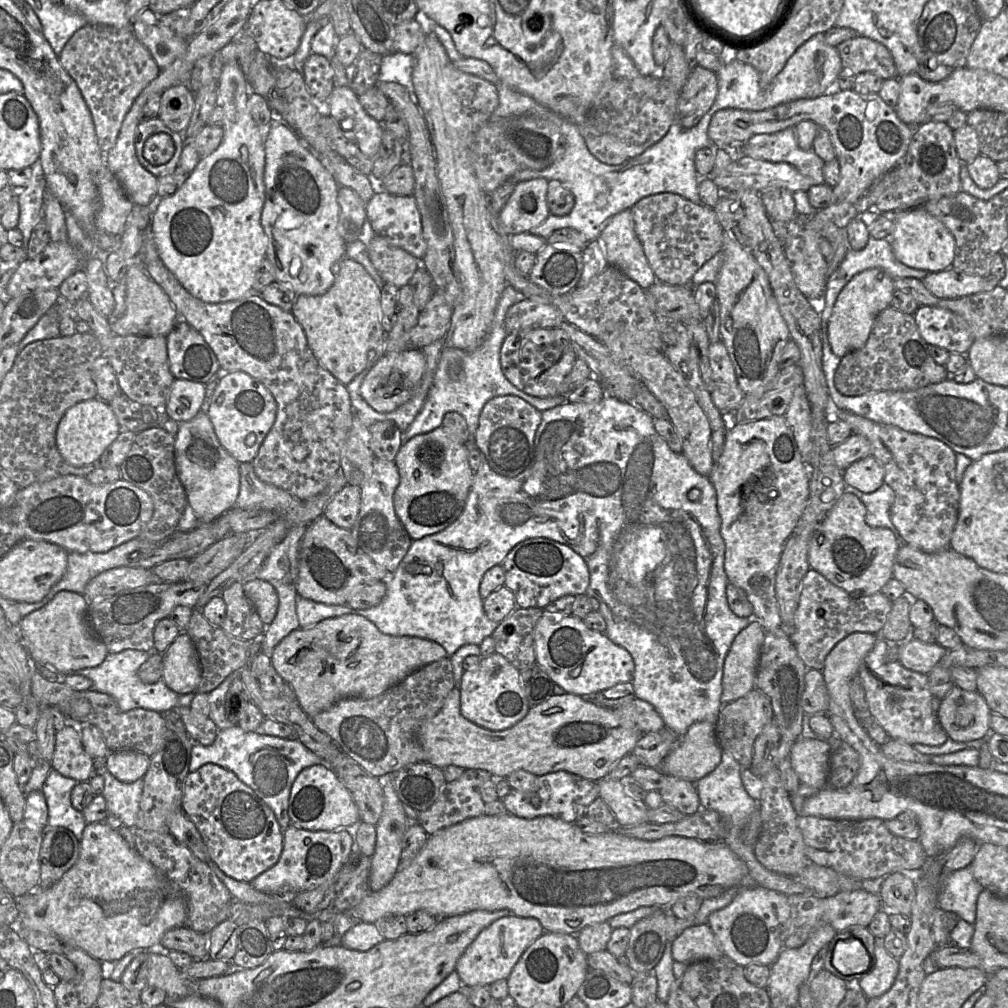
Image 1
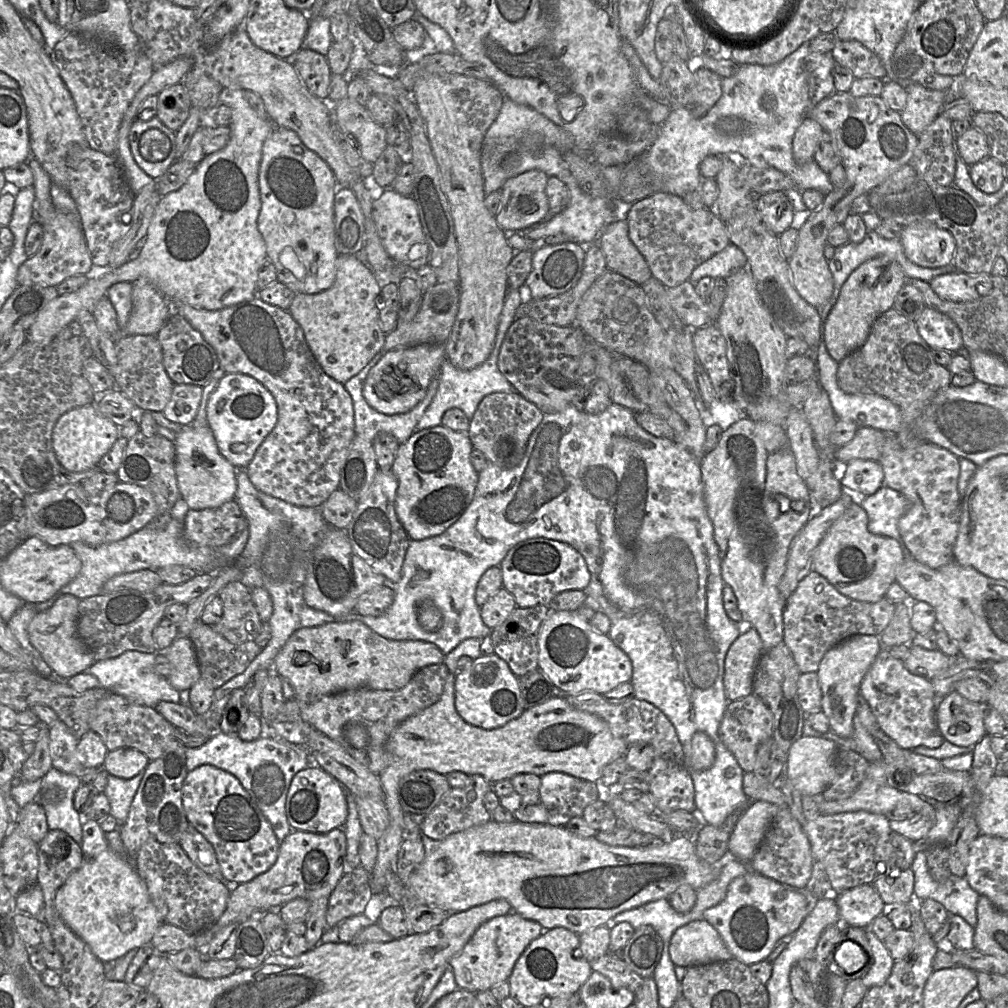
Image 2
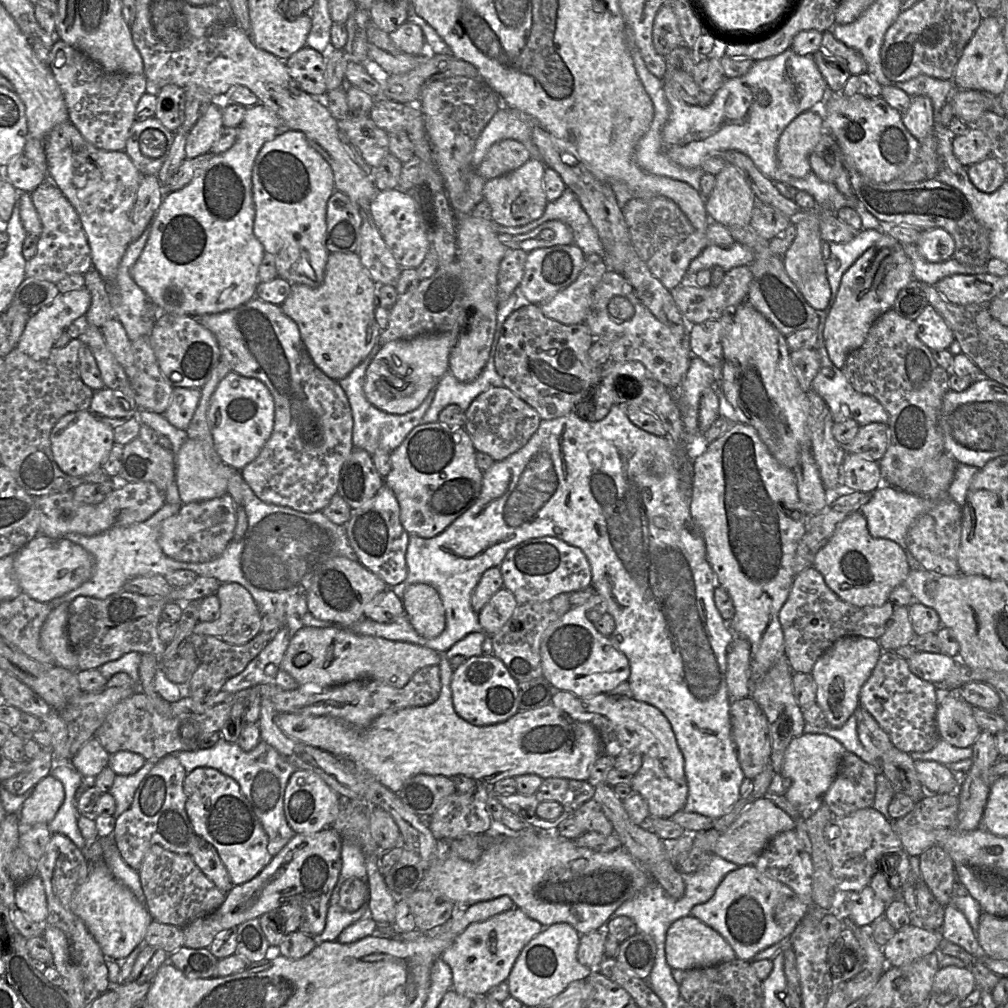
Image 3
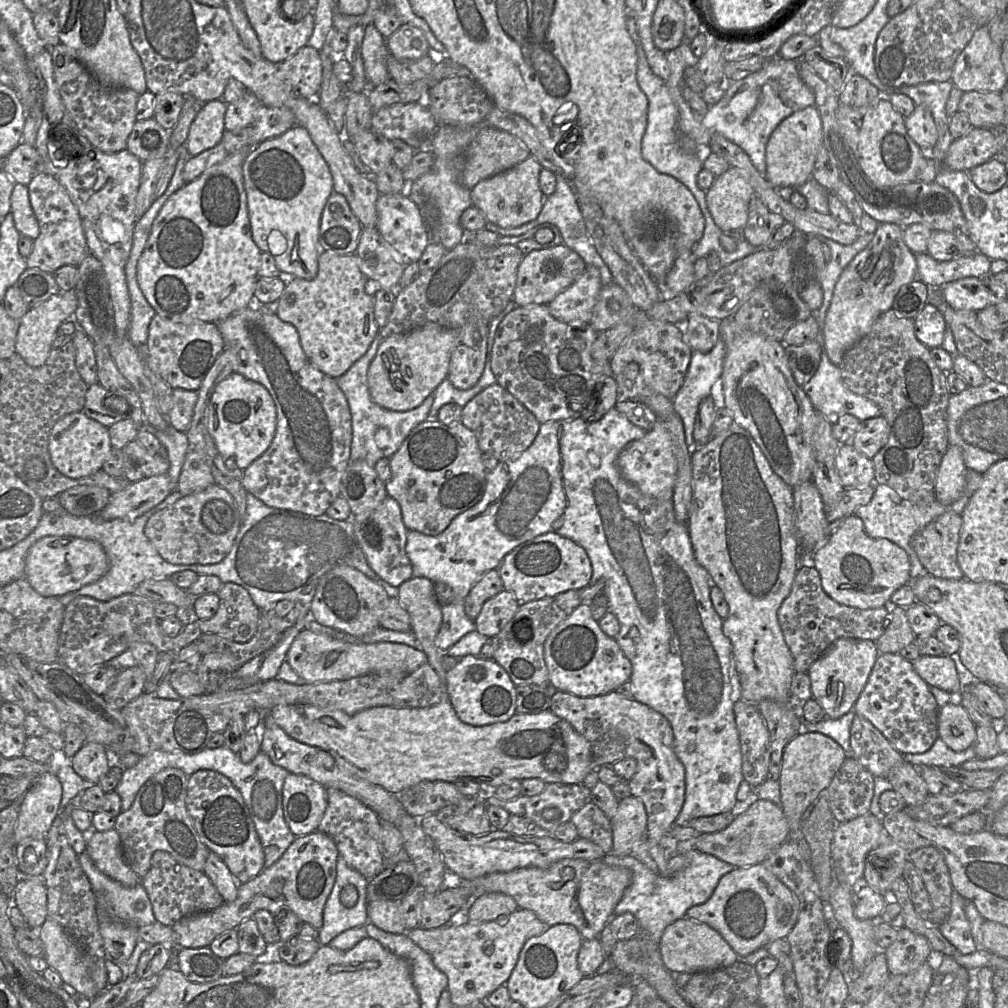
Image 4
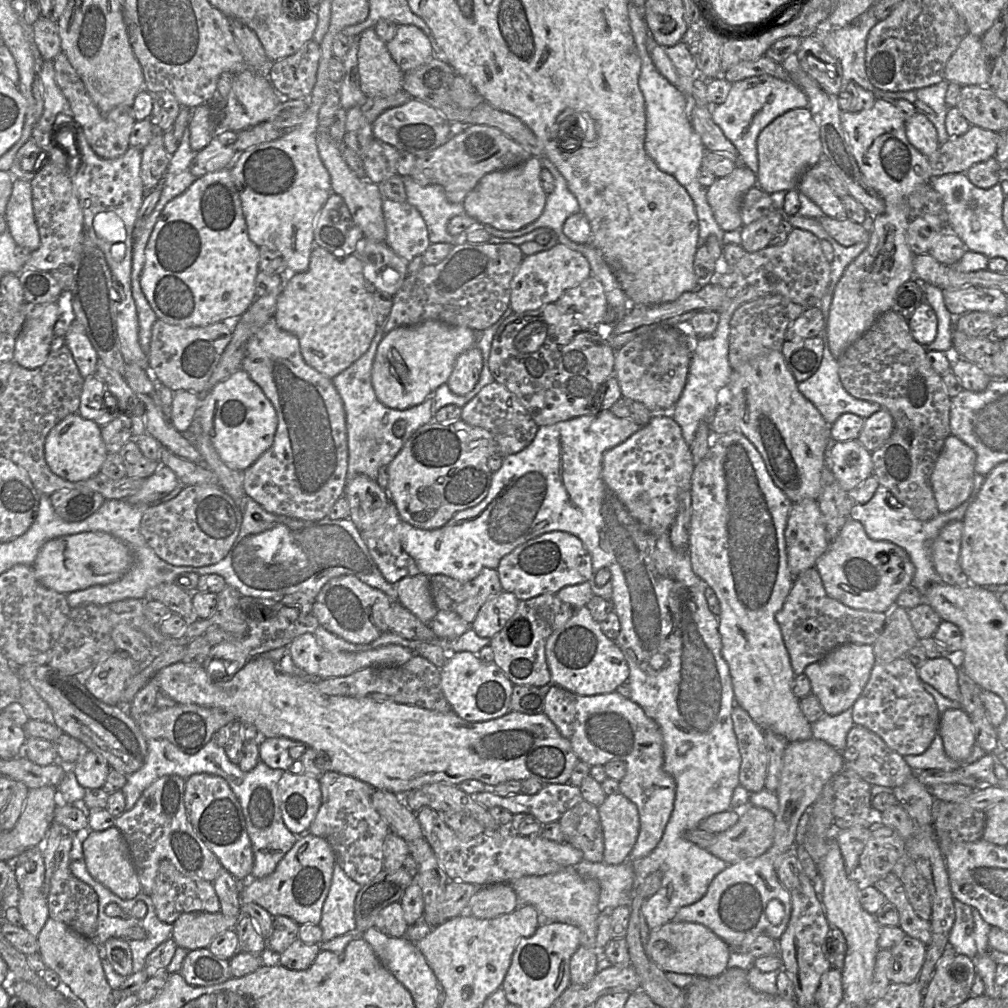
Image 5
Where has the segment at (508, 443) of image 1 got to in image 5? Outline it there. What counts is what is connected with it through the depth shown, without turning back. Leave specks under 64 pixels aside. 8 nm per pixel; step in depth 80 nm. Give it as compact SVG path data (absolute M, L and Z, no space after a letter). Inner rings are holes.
M496 381L486 385L461 409L460 418L465 423L484 428L491 433L497 444L499 455L503 457L516 454L526 448L533 441L539 428L518 398Z

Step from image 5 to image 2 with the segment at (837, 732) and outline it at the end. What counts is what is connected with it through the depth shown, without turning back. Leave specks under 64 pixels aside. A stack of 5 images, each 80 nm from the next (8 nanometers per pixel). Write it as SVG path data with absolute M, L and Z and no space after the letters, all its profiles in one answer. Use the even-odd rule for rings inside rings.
M855 714L853 717L853 734L849 738L842 738L831 730L825 733L814 730L807 717L804 719L802 735L808 737L820 737L834 741L841 749L852 750L859 753L869 763L882 760L882 754L875 739L860 722Z

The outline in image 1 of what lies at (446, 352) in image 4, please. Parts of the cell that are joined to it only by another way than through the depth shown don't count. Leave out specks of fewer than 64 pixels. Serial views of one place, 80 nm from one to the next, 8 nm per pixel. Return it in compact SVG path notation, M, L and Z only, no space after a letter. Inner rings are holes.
M419 348L386 352L371 368L360 386L361 397L379 413L392 412L408 402L419 387L426 369L426 358Z

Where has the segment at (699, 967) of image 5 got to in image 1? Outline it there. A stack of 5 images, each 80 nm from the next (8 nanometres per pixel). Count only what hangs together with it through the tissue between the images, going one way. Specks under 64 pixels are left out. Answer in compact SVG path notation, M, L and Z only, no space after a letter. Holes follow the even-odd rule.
M700 924L683 930L672 943L675 961L691 964L696 961L719 958L723 951L708 924Z

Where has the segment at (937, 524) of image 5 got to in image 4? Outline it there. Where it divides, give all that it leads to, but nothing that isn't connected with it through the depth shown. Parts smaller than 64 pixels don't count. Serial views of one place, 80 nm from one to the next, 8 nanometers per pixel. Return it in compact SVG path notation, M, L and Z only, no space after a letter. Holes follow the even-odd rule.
M967 469L965 488L963 494L951 505L942 505L937 500L927 506L917 506L907 500L903 500L890 487L881 484L874 484L874 494L871 501L864 506L858 507L854 514L862 519L866 534L874 539L885 538L901 547L909 556L911 569L911 580L922 577L928 572L921 564L917 554L911 546L912 537L924 528L928 523L943 513L951 510L959 515L963 512L971 495L979 488L982 482L982 474Z

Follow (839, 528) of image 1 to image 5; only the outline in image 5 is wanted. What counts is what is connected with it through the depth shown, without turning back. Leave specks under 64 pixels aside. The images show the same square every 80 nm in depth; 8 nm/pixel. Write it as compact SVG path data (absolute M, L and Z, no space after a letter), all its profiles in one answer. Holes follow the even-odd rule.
M848 518L815 564L827 595L859 610L889 613L899 594L912 585L915 567L900 546L870 539L863 525Z

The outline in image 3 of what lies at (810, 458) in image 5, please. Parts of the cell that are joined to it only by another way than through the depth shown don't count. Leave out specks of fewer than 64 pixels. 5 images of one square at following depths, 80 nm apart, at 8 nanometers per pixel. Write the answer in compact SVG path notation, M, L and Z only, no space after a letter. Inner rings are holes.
M746 300L718 321L723 349L720 387L735 411L737 423L753 426L772 456L783 466L793 469L802 449L809 446L809 401L792 371L786 337Z

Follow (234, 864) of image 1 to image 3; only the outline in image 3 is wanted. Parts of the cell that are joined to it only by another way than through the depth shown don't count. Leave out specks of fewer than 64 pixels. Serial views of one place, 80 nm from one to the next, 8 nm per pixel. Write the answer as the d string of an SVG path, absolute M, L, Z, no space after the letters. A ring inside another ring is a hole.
M198 767L185 777L183 784L186 795L185 809L193 829L199 837L205 839L217 850L234 885L250 881L268 865L273 856L268 852L268 836L253 808L242 793L239 784L231 777L210 767Z

